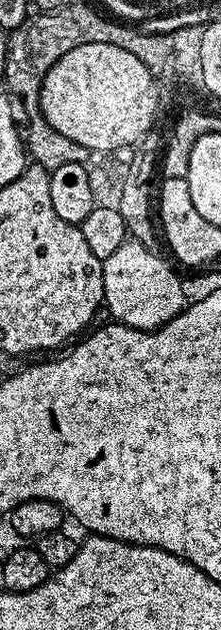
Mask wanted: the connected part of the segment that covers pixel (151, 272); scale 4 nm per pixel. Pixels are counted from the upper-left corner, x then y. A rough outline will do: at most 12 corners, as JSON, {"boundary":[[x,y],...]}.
{"boundary":[[127,240],[103,261],[113,321],[154,330],[186,309],[177,272]]}

